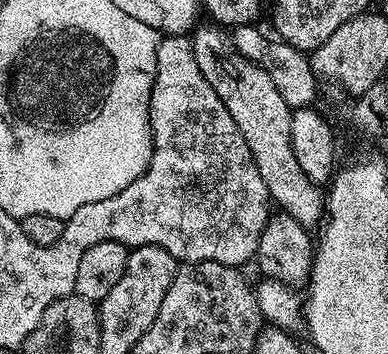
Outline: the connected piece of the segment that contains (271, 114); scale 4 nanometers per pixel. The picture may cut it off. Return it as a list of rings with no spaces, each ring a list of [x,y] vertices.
[[[200,24],[190,34],[193,59],[197,59],[197,67],[201,67],[201,75],[205,75],[205,83],[209,83],[209,87],[213,87],[213,91],[217,91],[221,103],[225,103],[225,111],[229,111],[229,115],[233,115],[233,123],[237,123],[245,143],[249,143],[253,163],[257,163],[257,172],[260,173],[261,180],[265,182],[268,198],[274,204],[276,201],[279,204],[276,206],[282,212],[293,215],[293,219],[297,219],[297,223],[304,225],[308,231],[314,230],[325,216],[325,193],[320,186],[312,183],[309,175],[305,175],[305,171],[301,171],[301,167],[297,164],[297,157],[293,155],[293,135],[291,134],[293,110],[285,103],[285,99],[281,99],[281,94],[277,92],[277,87],[273,84],[270,75],[267,74],[266,68],[239,54],[234,47],[232,38],[227,33],[223,34],[224,30],[218,24],[216,25]]]

